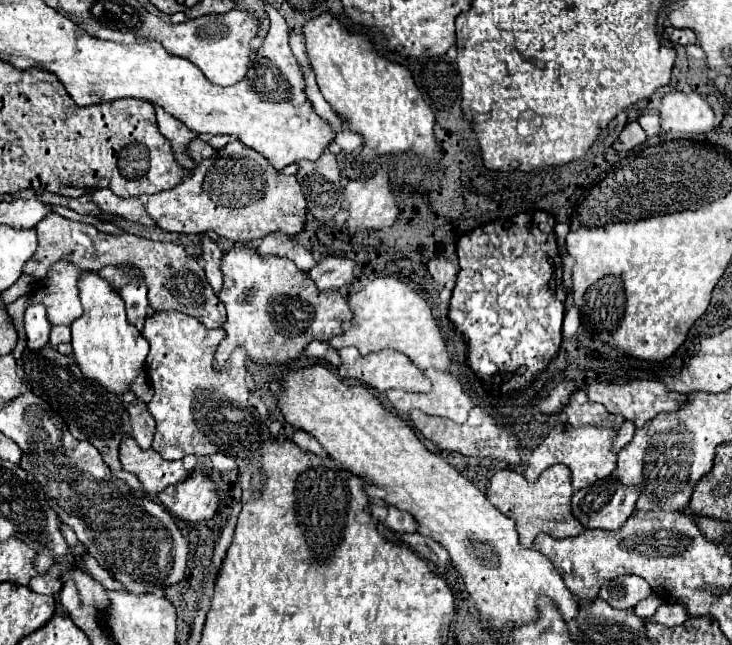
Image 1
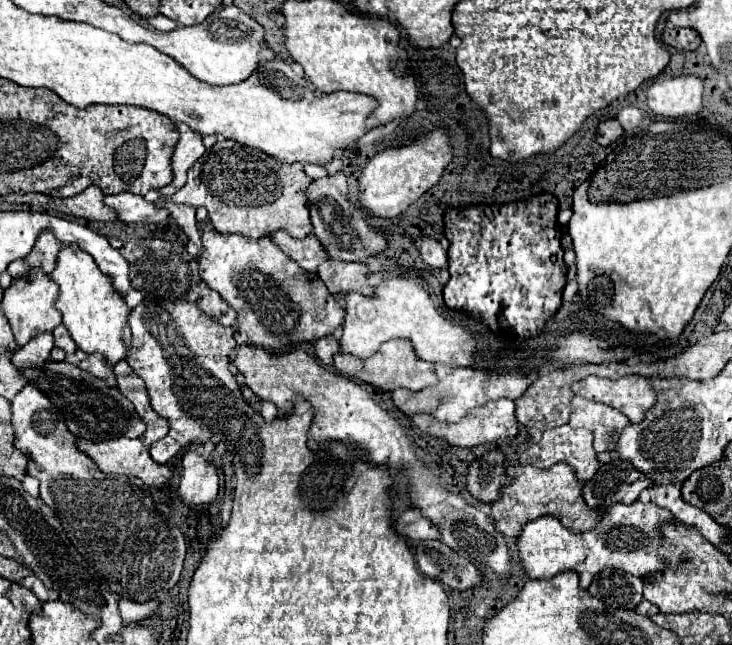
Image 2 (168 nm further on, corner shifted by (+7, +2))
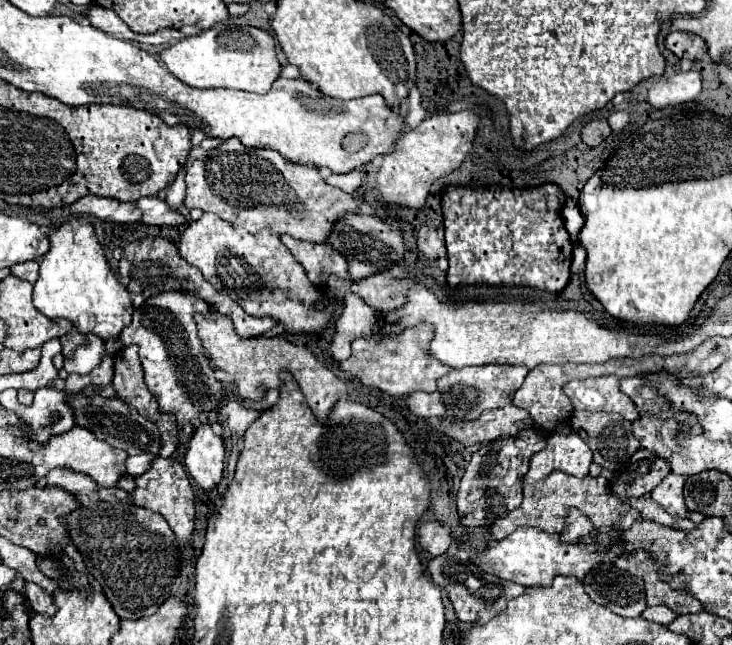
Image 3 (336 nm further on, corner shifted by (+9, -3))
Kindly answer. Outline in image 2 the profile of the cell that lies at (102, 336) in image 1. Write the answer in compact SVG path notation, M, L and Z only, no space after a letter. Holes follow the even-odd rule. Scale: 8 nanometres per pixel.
M78 244L64 246L58 252L56 268L50 274L50 280L56 282L60 288L54 306L62 312L64 326L68 328L78 348L86 354L94 354L94 352L104 354L110 366L114 366L118 360L124 360L126 346L130 344L130 336L132 336L128 326L130 308L112 286L110 276L106 276L96 266L94 258L88 252L84 252Z

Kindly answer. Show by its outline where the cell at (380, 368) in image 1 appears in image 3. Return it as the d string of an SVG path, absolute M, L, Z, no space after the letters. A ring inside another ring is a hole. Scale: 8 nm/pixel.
M418 325L406 329L396 337L368 337L352 343L350 359L340 363L340 369L354 375L366 387L376 387L392 397L410 395L414 391L434 391L436 381L450 371L448 365L438 363L426 349L432 339L432 325Z

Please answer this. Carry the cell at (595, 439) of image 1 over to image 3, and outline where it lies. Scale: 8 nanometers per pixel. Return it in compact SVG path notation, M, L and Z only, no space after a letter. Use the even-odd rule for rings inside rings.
M578 433L550 435L546 449L538 451L530 459L530 469L524 475L526 483L536 483L548 477L552 471L566 471L574 477L586 477L592 465L592 451Z

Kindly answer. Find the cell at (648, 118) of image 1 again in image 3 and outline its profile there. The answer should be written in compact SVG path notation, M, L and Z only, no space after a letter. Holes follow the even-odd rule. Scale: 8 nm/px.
M616 111L608 117L608 123L614 131L622 131L628 125L628 113L626 111Z

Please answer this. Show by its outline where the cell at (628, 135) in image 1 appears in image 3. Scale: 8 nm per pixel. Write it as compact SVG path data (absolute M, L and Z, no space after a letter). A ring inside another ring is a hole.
M596 119L596 121L590 121L582 129L582 141L590 147L598 147L610 133L612 133L612 129L610 129L608 121L606 119Z

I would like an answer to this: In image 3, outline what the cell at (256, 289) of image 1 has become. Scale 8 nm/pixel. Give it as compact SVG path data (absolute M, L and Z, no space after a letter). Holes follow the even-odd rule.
M204 213L198 221L192 221L188 229L182 233L178 243L178 253L194 267L202 271L202 275L216 287L220 293L234 295L236 303L242 305L242 309L252 317L272 317L278 321L286 333L316 333L330 325L332 319L332 307L324 305L322 309L316 309L316 299L322 299L322 293L316 285L312 285L298 261L294 261L292 253L282 245L280 237L272 235L270 231L260 233L246 233L232 229L230 223L222 221L220 217L212 213Z

